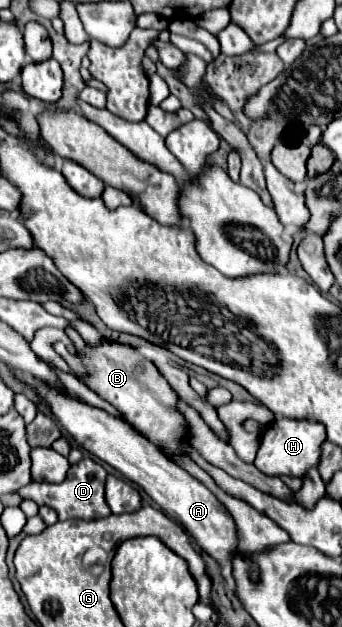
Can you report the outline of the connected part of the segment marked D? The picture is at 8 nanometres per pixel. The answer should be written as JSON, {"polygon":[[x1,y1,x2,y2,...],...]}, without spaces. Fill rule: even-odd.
{"polygon":[[85,456,81,462,71,466,67,478,61,484,31,482,31,484,23,486,17,494,23,500,33,500,37,506,55,508,59,520,71,520,71,518,97,520,97,518,105,518,111,514,111,510,105,502,105,478,107,478,107,470,93,456]]}

